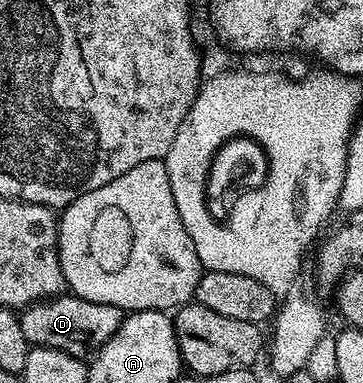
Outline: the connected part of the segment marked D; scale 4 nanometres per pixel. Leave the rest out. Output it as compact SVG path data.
M71 292L61 293L55 298L46 298L19 311L22 333L29 347L45 346L58 348L75 358L91 359L118 332L126 317L125 311L114 304L98 304L94 300L80 298Z

